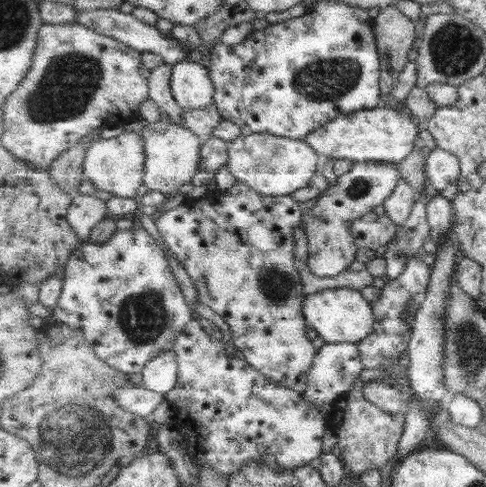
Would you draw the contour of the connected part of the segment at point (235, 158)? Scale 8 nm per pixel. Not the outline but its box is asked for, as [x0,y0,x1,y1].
[227,134,323,196]

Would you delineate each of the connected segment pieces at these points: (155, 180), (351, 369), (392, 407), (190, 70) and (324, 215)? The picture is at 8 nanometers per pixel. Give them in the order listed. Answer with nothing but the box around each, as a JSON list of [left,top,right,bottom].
[[141,119,204,195],[303,343,365,404],[362,380,407,416],[171,61,215,111],[301,161,399,278]]

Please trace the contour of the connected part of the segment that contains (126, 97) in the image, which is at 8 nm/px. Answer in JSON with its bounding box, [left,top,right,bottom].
[2,22,150,172]

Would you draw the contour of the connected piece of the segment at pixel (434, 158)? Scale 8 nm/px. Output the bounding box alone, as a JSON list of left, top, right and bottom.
[426,146,461,192]

